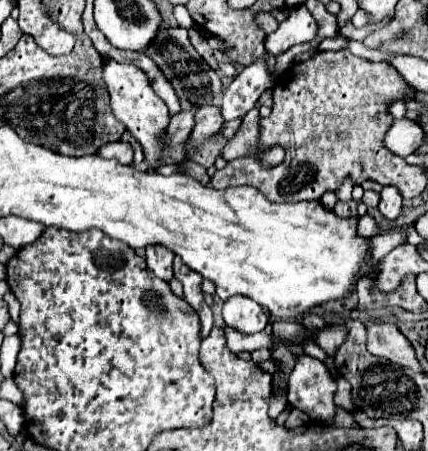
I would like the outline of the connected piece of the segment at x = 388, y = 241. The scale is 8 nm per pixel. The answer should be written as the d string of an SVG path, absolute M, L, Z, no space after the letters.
M395 232L395 234L373 238L373 242L375 242L375 256L383 256L383 254L391 252L391 248L395 248L395 244L407 242L407 236L405 236L405 232Z

